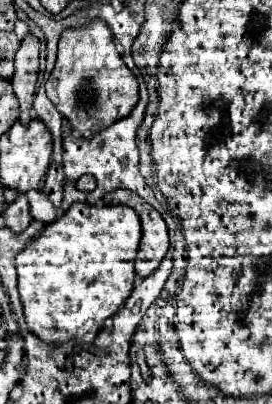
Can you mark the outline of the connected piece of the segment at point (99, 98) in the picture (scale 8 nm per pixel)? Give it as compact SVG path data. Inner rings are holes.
M92 18L80 28L64 30L58 42L56 66L46 80L46 96L70 120L72 128L86 138L130 114L138 102L138 80L120 58L106 22Z

